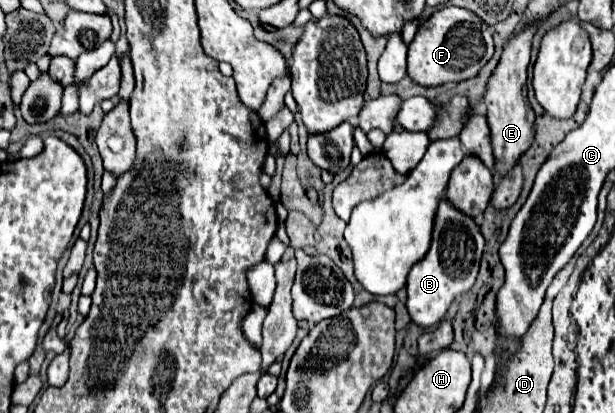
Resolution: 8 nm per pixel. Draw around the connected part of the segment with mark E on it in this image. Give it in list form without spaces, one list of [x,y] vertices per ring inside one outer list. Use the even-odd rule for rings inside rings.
[[[535,26],[529,28],[529,32],[521,32],[521,36],[513,34],[507,40],[503,56],[491,74],[491,78],[487,82],[487,92],[483,96],[483,100],[487,104],[487,124],[491,130],[495,170],[499,172],[501,178],[513,170],[513,166],[519,162],[519,158],[533,144],[535,112],[533,112],[529,98],[527,98],[527,66],[529,66],[533,34],[535,34]]]

